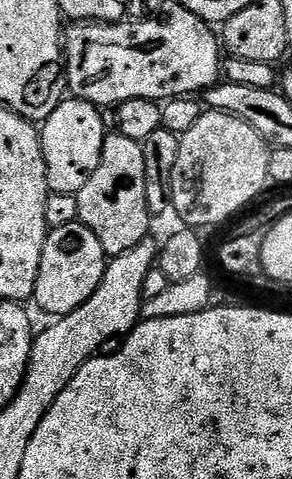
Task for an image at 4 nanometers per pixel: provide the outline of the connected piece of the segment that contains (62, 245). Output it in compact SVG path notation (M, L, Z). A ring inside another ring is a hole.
M79 222L51 229L42 250L42 262L38 266L34 304L49 312L52 318L78 310L78 306L82 306L82 302L89 300L94 290L98 290L105 263L102 242L98 242L94 230Z

